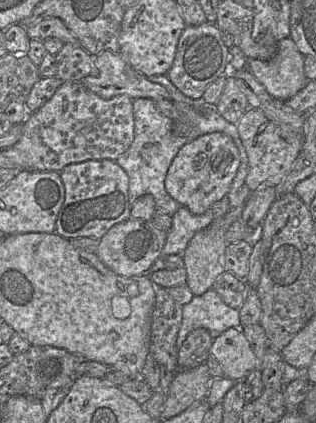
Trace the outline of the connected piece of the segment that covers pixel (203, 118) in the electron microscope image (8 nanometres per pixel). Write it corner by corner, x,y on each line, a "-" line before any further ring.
167,75
147,77
150,82
160,84
170,94
171,101
180,114
179,123
161,114
154,101
149,98
133,99
134,139
129,148
120,155
115,162
126,172
129,178
128,203
130,206
141,196
152,195
155,209
167,215
174,215
181,205
175,201
165,190
164,181
168,168
182,146
199,136
223,132
230,136
239,152
240,165
227,193
230,208
245,205
251,194
246,184
248,174
248,157
238,134
236,124
229,123
216,110
215,107
205,107
201,102
193,102
181,93
169,80

